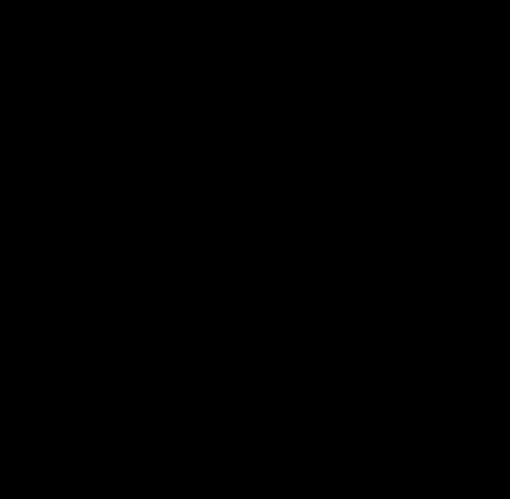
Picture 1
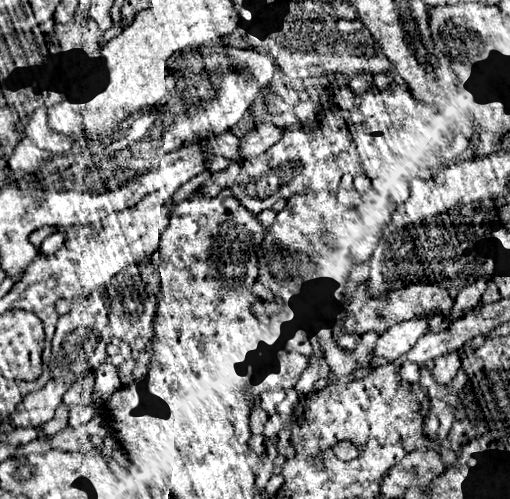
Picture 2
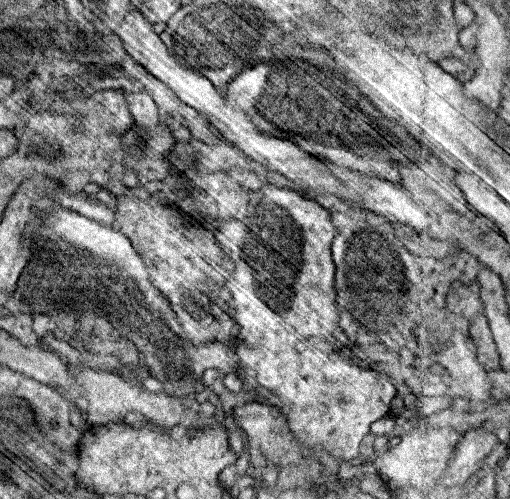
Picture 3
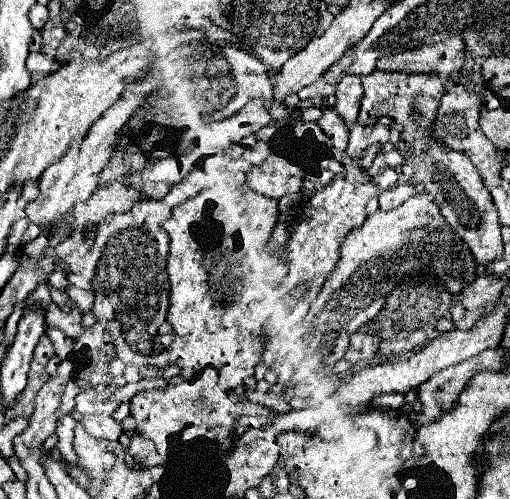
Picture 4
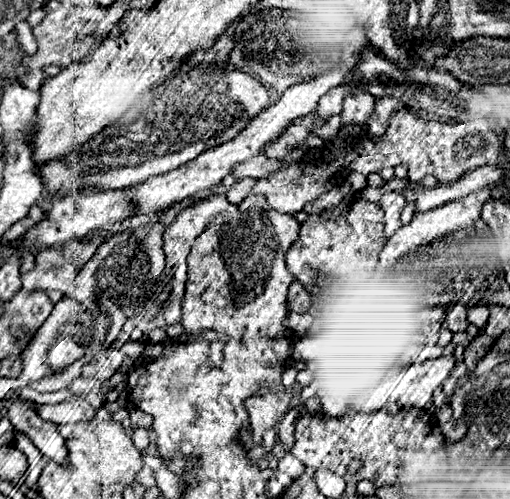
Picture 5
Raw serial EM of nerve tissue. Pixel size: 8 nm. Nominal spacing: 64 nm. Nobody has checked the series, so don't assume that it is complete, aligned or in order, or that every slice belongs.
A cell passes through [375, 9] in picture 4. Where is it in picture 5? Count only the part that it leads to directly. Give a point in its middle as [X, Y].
[154, 195]

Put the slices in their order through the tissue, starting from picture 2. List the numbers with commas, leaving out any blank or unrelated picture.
2, 5, 3, 4

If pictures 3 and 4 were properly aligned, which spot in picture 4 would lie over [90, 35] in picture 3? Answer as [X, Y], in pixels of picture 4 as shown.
[403, 16]

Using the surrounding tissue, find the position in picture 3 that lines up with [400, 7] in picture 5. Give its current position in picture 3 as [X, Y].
[96, 0]

